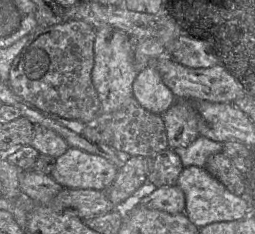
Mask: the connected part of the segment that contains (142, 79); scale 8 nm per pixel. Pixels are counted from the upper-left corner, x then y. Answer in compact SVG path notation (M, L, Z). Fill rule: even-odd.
M145 67L138 72L132 92L143 108L159 115L163 115L178 100L154 67Z

